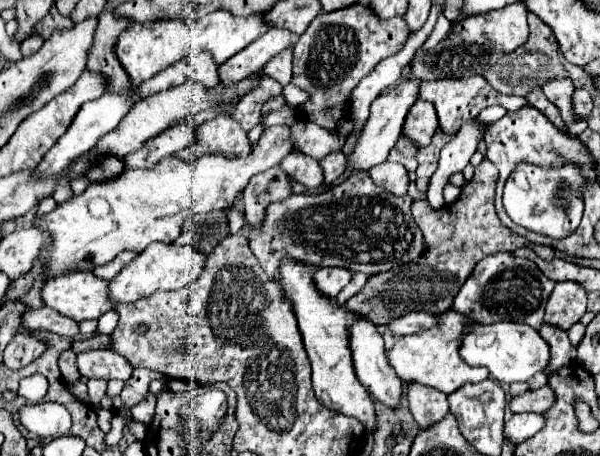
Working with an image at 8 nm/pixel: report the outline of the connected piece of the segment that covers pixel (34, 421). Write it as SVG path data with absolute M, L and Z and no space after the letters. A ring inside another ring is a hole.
M55 402L29 404L29 406L23 406L21 410L21 424L35 436L57 438L69 432L71 414L61 404L55 404Z

